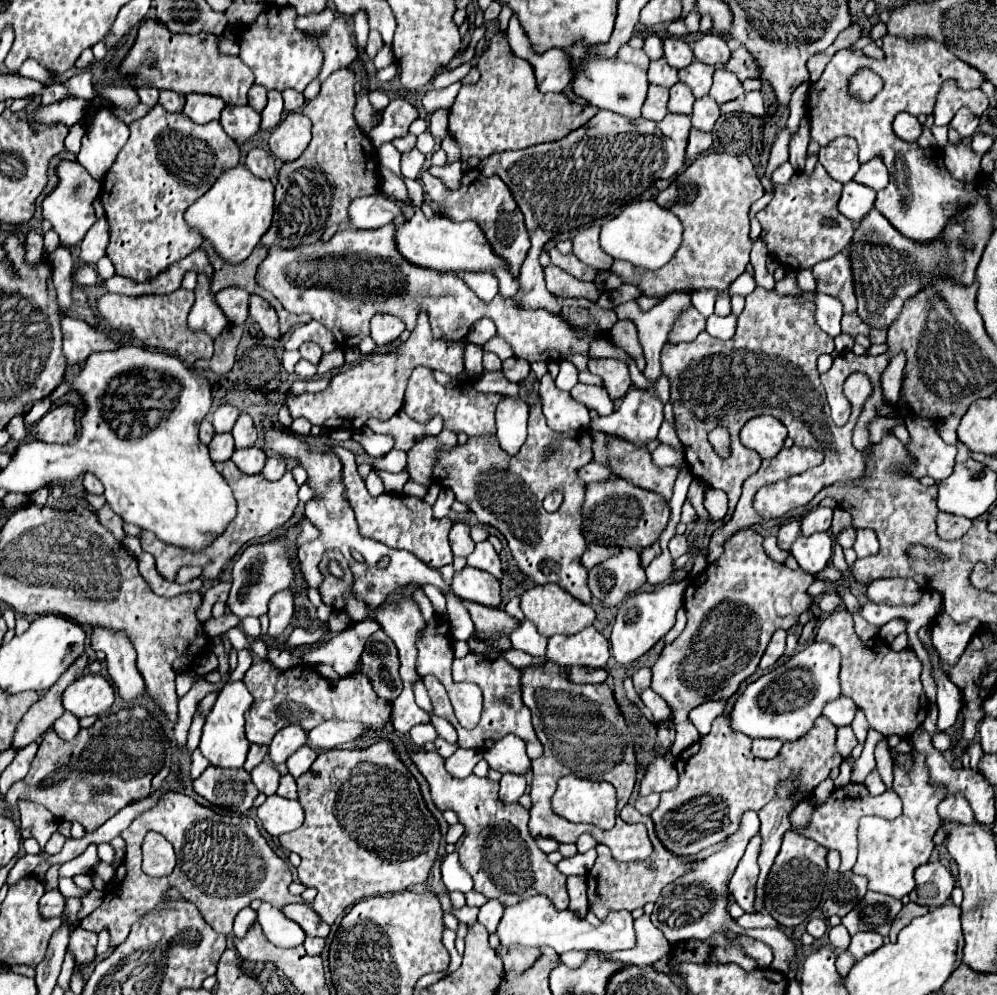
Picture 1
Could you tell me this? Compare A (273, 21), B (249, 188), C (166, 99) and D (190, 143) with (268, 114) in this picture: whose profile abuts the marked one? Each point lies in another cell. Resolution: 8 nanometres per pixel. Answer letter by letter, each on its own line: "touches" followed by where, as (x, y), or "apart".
A: touches (275, 90)
B: apart
C: apart
D: apart

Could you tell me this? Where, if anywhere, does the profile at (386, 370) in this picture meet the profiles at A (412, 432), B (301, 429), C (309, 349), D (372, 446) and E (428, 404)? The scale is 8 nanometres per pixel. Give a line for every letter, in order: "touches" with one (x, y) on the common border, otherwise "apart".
A: touches (380, 419)
B: touches (305, 418)
C: apart
D: touches (360, 430)
E: touches (408, 380)

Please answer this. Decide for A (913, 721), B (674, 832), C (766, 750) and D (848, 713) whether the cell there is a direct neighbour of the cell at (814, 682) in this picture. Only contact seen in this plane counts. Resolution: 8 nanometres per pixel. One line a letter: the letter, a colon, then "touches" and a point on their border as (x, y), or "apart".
A: touches (839, 660)
B: touches (736, 730)
C: touches (769, 738)
D: touches (830, 701)

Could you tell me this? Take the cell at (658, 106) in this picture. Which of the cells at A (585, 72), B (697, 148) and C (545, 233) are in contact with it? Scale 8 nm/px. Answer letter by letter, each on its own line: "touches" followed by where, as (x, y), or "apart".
A: touches (644, 100)
B: apart
C: touches (653, 119)

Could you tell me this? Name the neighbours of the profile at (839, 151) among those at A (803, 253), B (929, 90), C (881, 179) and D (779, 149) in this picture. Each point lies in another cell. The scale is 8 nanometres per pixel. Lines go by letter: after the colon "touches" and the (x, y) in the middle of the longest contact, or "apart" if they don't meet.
A: touches (830, 175)
B: touches (850, 137)
C: touches (856, 172)
D: apart

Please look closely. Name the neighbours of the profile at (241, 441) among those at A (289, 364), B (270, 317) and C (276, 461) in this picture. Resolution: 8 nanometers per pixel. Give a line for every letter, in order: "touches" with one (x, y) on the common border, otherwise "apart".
A: apart
B: apart
C: apart

